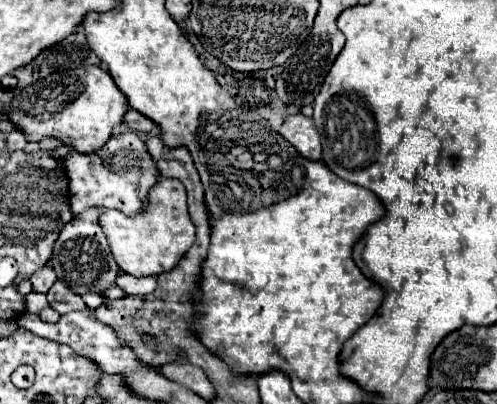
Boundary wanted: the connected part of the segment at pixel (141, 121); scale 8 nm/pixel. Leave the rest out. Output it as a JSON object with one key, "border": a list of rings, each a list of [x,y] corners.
{"border":[[[133,108],[127,110],[127,114],[125,114],[123,120],[125,120],[135,132],[141,132],[141,134],[157,134],[157,132],[161,132],[161,128],[159,128],[151,118],[143,116],[141,112],[137,112],[137,110],[133,110]]]}

